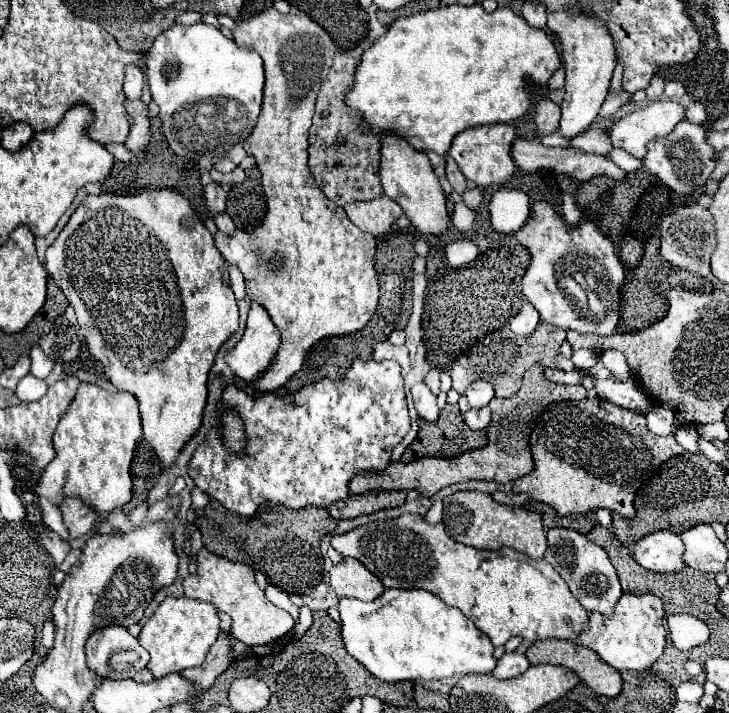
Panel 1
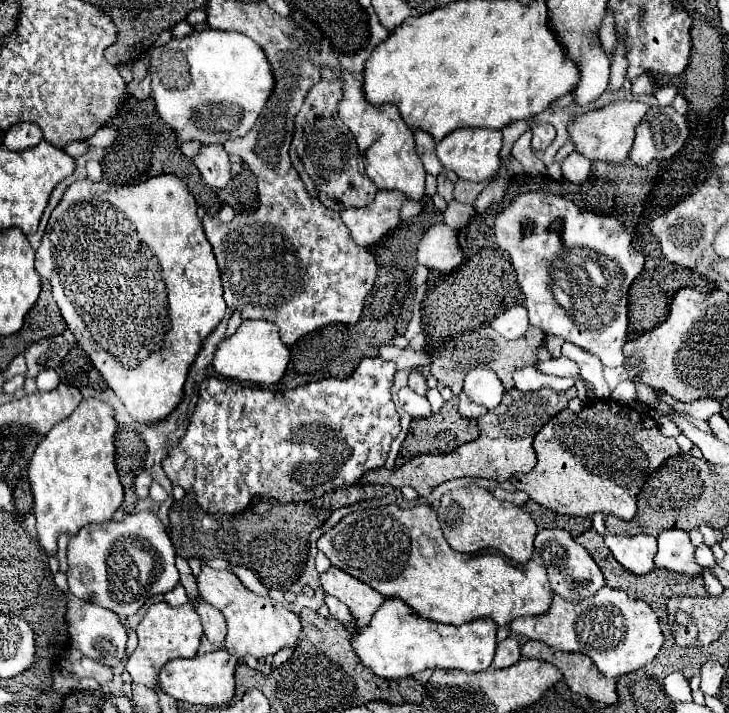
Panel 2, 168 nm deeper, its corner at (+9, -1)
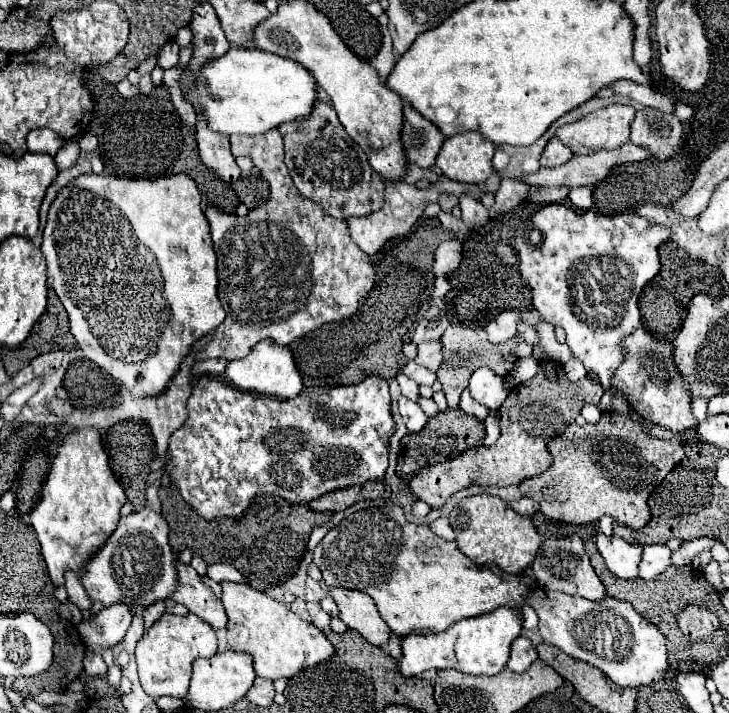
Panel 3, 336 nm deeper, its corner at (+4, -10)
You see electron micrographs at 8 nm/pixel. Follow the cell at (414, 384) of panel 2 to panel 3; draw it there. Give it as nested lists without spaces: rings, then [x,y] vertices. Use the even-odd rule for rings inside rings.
[[[398,374],[396,380],[398,380],[398,384],[400,384],[402,396],[406,396],[406,398],[410,398],[410,400],[418,400],[418,398],[420,398],[420,394],[418,394],[418,384],[416,384],[414,380],[410,380],[410,378],[404,376],[404,374]]]

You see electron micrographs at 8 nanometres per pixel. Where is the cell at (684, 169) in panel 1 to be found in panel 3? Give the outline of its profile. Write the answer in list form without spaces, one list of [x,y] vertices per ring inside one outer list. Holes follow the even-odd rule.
[[[642,108],[630,124],[630,140],[646,146],[656,160],[670,158],[682,140],[682,122],[674,114]]]

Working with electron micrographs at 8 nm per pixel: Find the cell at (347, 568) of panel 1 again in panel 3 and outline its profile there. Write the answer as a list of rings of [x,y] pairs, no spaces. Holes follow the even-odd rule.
[[[330,588],[330,596],[338,604],[338,618],[352,630],[360,632],[370,644],[384,646],[390,638],[390,630],[380,618],[376,606],[372,606],[372,598],[358,590]]]

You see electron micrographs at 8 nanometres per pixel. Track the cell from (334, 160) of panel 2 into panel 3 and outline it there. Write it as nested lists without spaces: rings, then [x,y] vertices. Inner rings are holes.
[[[318,102],[308,122],[286,122],[278,130],[284,138],[284,162],[300,194],[342,220],[380,210],[384,202],[384,180],[368,164],[364,150],[346,134],[330,104]]]

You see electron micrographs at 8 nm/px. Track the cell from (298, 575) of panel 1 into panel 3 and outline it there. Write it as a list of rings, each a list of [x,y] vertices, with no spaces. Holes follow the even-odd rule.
[[[172,482],[168,490],[160,488],[158,496],[162,502],[162,516],[170,526],[170,546],[174,550],[190,546],[194,554],[202,556],[208,564],[228,562],[242,572],[252,588],[262,592],[296,574],[296,568],[306,554],[310,532],[330,518],[328,512],[314,512],[306,504],[290,504],[280,496],[264,494],[252,500],[242,518],[216,518],[206,522],[188,502],[184,502]]]

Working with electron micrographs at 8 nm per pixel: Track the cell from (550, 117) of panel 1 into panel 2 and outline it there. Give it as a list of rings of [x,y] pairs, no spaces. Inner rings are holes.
[[[539,123],[533,127],[533,151],[545,149],[555,139],[555,127],[549,123]]]

